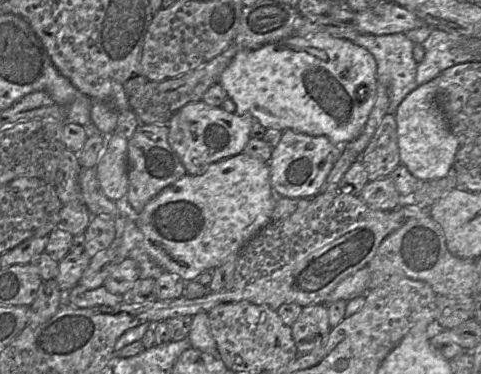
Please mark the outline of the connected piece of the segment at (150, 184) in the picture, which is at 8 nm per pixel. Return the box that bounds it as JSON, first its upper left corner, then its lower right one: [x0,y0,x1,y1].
[126,124,187,214]

